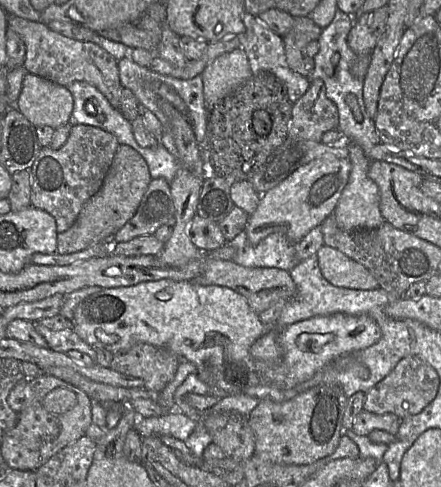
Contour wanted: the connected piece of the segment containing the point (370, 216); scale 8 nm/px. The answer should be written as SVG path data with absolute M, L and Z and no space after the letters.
M347 141L346 145L349 150L351 171L348 182L333 211L336 223L338 227L344 231L378 228L385 220L380 213L380 193L378 186L368 176L368 169L371 161L365 156L361 146L355 142Z

